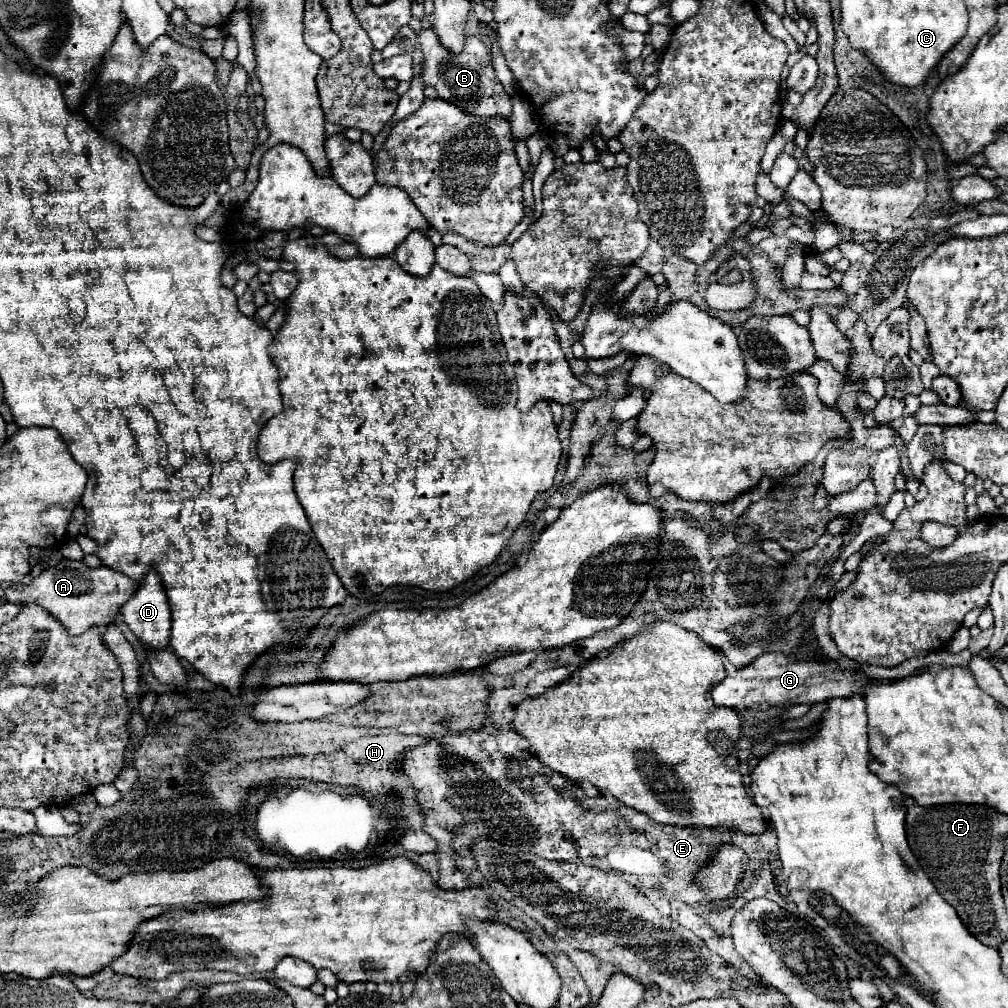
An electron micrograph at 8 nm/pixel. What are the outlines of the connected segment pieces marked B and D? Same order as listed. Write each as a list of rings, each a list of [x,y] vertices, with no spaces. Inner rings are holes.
[[[421,30],[421,32],[411,32],[411,34],[397,34],[383,50],[383,58],[391,58],[399,52],[411,52],[413,56],[423,56],[423,84],[433,86],[437,94],[443,100],[449,100],[451,104],[463,108],[463,112],[477,114],[477,116],[511,116],[511,100],[505,94],[503,86],[499,84],[499,78],[493,68],[491,52],[479,40],[477,36],[467,36],[463,52],[453,54],[443,48],[437,40],[439,36],[433,30]]]
[[[151,568],[137,584],[135,596],[121,608],[125,624],[135,632],[139,642],[147,648],[167,648],[171,638],[169,600],[159,582],[159,572]]]

